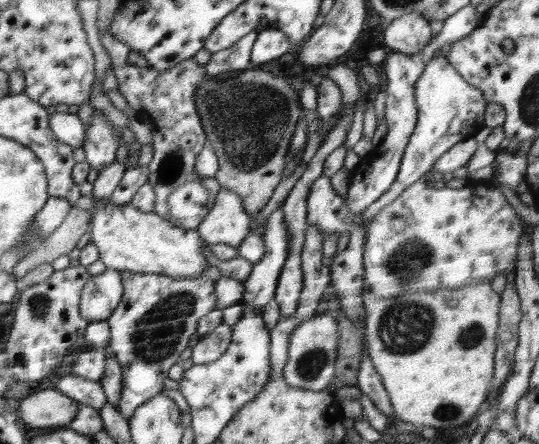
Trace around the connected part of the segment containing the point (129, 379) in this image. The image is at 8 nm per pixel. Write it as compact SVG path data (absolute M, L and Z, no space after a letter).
M210 264L198 277L180 277L166 273L122 271L126 294L123 302L109 319L112 327L111 348L124 366L124 393L120 410L129 421L146 404L164 390L172 366L181 362L182 352L188 350L198 320L215 310L224 310L242 301L241 283L228 280L224 272Z

